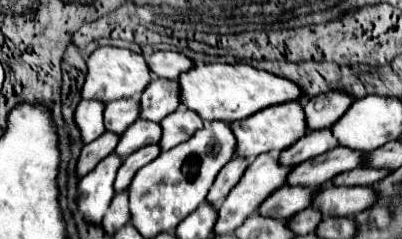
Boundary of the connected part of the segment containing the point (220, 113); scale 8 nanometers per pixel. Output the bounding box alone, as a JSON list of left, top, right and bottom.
[179,63,301,121]

